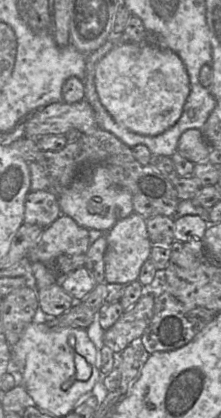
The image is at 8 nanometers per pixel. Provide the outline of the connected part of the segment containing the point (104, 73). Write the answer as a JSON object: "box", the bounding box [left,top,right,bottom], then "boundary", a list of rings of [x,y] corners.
{"box":[94,42,190,136],"boundary":[[[118,42],[97,63],[94,82],[99,100],[111,117],[128,130],[147,136],[157,136],[175,125],[190,92],[180,57],[146,42]]]}

